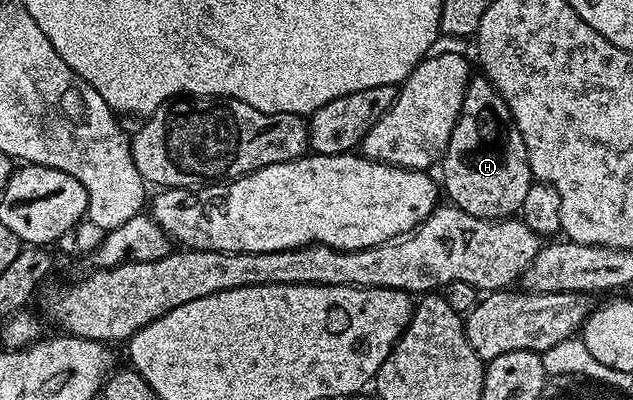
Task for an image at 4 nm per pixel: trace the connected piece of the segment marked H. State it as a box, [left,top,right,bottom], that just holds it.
[441,77,533,219]

